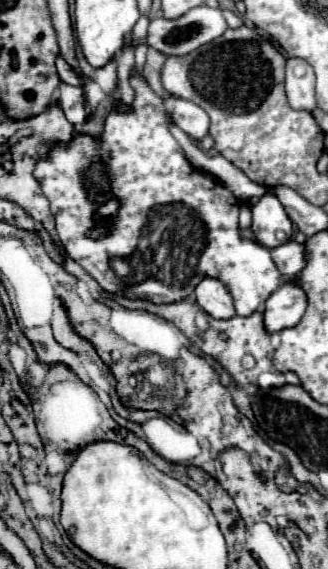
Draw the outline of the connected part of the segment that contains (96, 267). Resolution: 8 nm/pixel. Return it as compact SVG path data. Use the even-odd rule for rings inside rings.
M140 45L136 49L136 65L134 75L130 77L130 85L136 93L128 111L114 109L106 119L106 127L102 137L96 141L90 135L74 135L68 143L58 143L48 153L46 161L38 161L36 179L42 185L44 195L50 201L52 215L56 219L58 237L68 253L80 267L84 267L104 291L108 293L124 293L128 299L144 299L152 303L176 303L182 299L190 299L196 285L204 277L212 277L224 283L228 293L232 295L236 315L248 317L254 311L262 311L264 301L280 287L280 273L270 257L270 249L260 243L246 241L238 231L238 213L240 201L216 179L204 175L194 169L180 143L172 137L168 129L168 115L164 101L148 87L142 77L142 67L146 61L148 45ZM102 159L108 165L110 175L110 191L114 197L122 201L122 209L112 219L112 235L104 239L88 239L86 229L94 225L92 213L96 203L88 201L88 193L84 189L82 173L88 169L90 161Z

